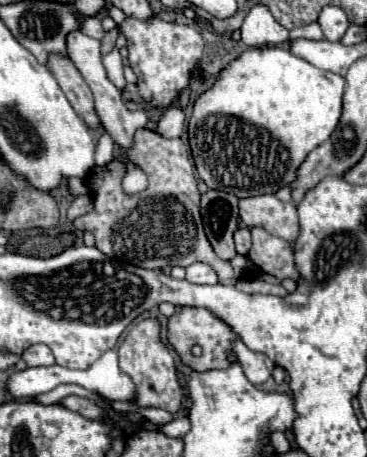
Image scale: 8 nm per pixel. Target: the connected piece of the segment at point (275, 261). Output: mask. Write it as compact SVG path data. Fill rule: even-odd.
M253 227L253 247L249 251L249 259L259 265L265 273L281 279L299 279L293 249L287 241L267 233L263 227Z

